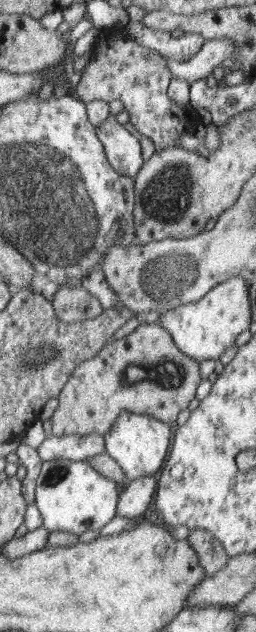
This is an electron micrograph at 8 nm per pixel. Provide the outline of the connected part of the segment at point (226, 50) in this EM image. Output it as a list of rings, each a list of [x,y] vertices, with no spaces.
[[[215,38],[215,40],[207,40],[197,54],[185,61],[167,57],[165,66],[169,68],[173,77],[191,84],[206,79],[216,66],[223,66],[225,59],[235,59],[235,53],[237,53],[237,46],[233,40]]]

